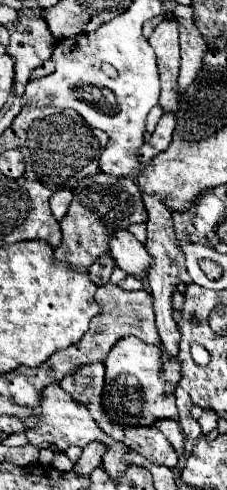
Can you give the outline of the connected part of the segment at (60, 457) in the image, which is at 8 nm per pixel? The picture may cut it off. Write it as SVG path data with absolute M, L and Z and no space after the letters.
M54 451L52 467L54 467L54 469L58 469L58 471L72 471L74 463L66 457L66 453L64 453L64 451Z

